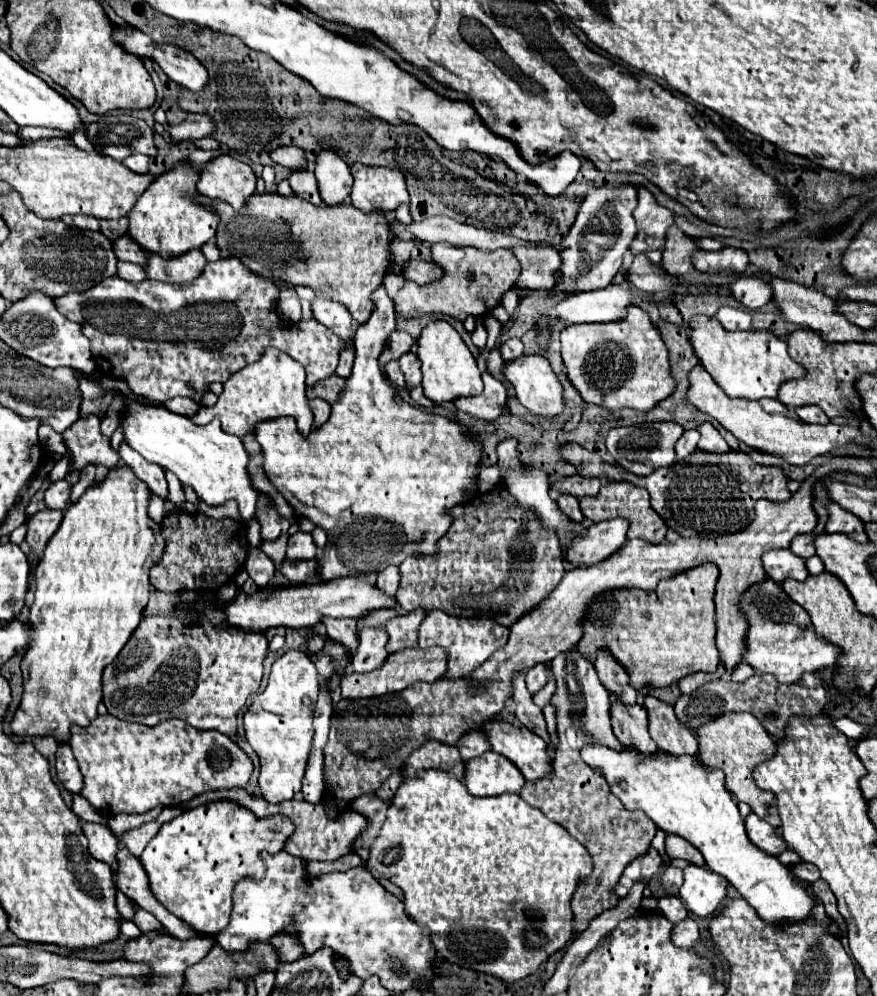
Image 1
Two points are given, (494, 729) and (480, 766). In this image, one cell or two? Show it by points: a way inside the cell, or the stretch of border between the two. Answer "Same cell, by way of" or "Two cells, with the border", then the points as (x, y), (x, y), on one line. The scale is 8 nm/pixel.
Two cells, with the border (492, 751), (506, 757), (517, 765), (522, 773), (522, 778), (525, 778), (526, 781)

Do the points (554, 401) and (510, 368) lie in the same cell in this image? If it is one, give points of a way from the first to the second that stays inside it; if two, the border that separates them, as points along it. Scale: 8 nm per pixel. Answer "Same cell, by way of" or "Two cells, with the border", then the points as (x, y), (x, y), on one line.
Same cell, by way of (543, 389)

